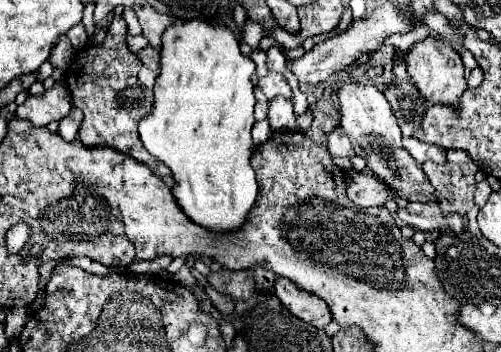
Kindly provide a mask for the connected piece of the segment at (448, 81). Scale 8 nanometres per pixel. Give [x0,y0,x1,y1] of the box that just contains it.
[405,38,467,108]

